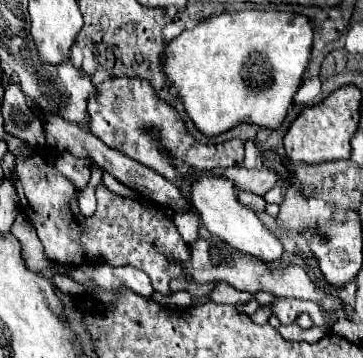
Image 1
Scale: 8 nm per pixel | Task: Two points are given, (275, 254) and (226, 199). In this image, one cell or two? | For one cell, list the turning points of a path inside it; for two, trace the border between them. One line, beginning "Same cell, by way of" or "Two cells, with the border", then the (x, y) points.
Same cell, by way of (244, 232)

